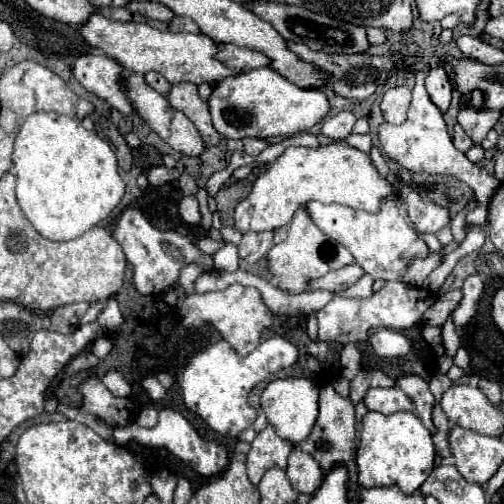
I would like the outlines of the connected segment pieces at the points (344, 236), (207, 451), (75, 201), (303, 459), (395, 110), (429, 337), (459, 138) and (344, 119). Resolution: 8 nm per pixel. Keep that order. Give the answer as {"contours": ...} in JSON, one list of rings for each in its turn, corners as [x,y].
{"contours":[[[[383,200],[381,210],[377,214],[369,214],[363,210],[355,210],[341,204],[307,204],[307,212],[311,220],[335,242],[343,244],[355,258],[355,262],[369,274],[373,280],[397,280],[407,272],[407,266],[415,258],[427,258],[429,248],[425,240],[413,230],[409,220],[401,214],[395,200]]],[[[163,408],[159,412],[159,422],[153,426],[153,428],[141,428],[139,424],[129,424],[125,428],[115,428],[113,430],[113,436],[115,436],[115,442],[117,444],[127,444],[129,440],[137,440],[139,444],[143,446],[151,446],[151,448],[165,448],[169,450],[171,454],[175,454],[177,458],[181,458],[185,464],[189,464],[195,472],[199,472],[201,476],[205,478],[211,478],[215,474],[221,474],[227,464],[229,464],[229,458],[227,458],[227,450],[221,446],[221,444],[215,444],[215,442],[205,442],[197,430],[191,426],[189,420],[185,420],[179,412],[171,410],[171,408]]],[[[57,112],[31,114],[15,136],[11,172],[17,178],[19,208],[33,228],[53,242],[75,240],[111,214],[125,194],[118,169],[115,152],[103,138]]],[[[295,448],[289,456],[287,476],[293,484],[293,488],[301,494],[307,494],[307,496],[315,494],[323,482],[323,472],[321,472],[319,464],[311,456],[301,452],[299,448]]],[[[405,86],[389,88],[381,100],[381,112],[385,122],[403,124],[403,120],[407,118],[409,100],[411,100],[411,92]]],[[[425,326],[421,330],[421,336],[427,344],[441,344],[441,328],[433,328],[433,326]]],[[[455,124],[455,130],[453,130],[453,144],[461,152],[467,152],[473,146],[473,140],[465,134],[465,130],[459,124]]],[[[349,110],[337,112],[335,116],[331,116],[329,120],[325,120],[321,132],[323,136],[331,138],[331,140],[345,140],[347,136],[351,136],[353,132],[353,124],[355,124],[355,114]]]]}

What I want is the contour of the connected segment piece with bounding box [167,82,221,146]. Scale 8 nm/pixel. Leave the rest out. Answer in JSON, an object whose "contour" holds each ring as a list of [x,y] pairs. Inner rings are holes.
{"contour":[[[181,82],[181,84],[173,84],[169,94],[167,94],[169,104],[183,112],[199,130],[201,138],[205,140],[207,146],[217,146],[221,136],[217,134],[213,122],[211,122],[211,114],[207,108],[207,102],[199,98],[197,94],[197,86],[191,82]]]}

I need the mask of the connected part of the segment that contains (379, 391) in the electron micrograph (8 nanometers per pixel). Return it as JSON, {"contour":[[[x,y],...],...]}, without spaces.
{"contour":[[[397,386],[395,388],[369,388],[363,402],[369,410],[381,412],[381,414],[391,414],[397,410],[413,410],[413,402]]]}

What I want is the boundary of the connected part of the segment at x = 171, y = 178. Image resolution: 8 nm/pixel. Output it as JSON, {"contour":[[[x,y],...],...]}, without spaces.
{"contour":[[[155,166],[149,170],[149,182],[151,186],[161,186],[161,184],[167,184],[167,182],[175,182],[179,180],[179,170],[175,168],[165,168],[165,166]]]}

